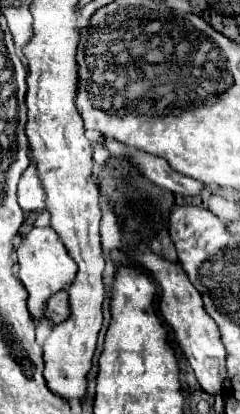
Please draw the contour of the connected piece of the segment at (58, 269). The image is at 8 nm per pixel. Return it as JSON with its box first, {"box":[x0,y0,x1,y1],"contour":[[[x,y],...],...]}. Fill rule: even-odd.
{"box":[17,227,77,319],"contour":[[[33,227],[29,233],[21,235],[21,245],[17,249],[17,259],[19,259],[19,279],[25,285],[29,299],[27,307],[33,319],[43,317],[43,307],[45,301],[59,289],[65,289],[69,281],[73,281],[77,273],[75,261],[69,257],[61,237],[55,233],[53,227]]]}

